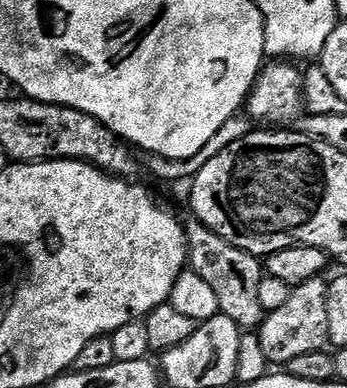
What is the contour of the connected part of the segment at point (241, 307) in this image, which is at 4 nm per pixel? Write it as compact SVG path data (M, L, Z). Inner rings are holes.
M193 218L190 221L190 224L184 225L188 267L199 278L203 278L211 290L215 290L215 298L219 298L221 307L220 315L231 318L231 322L235 322L242 330L260 329L261 321L267 315L267 308L261 305L262 261L249 252L231 246L231 242L219 238L219 234L203 226L200 220Z

